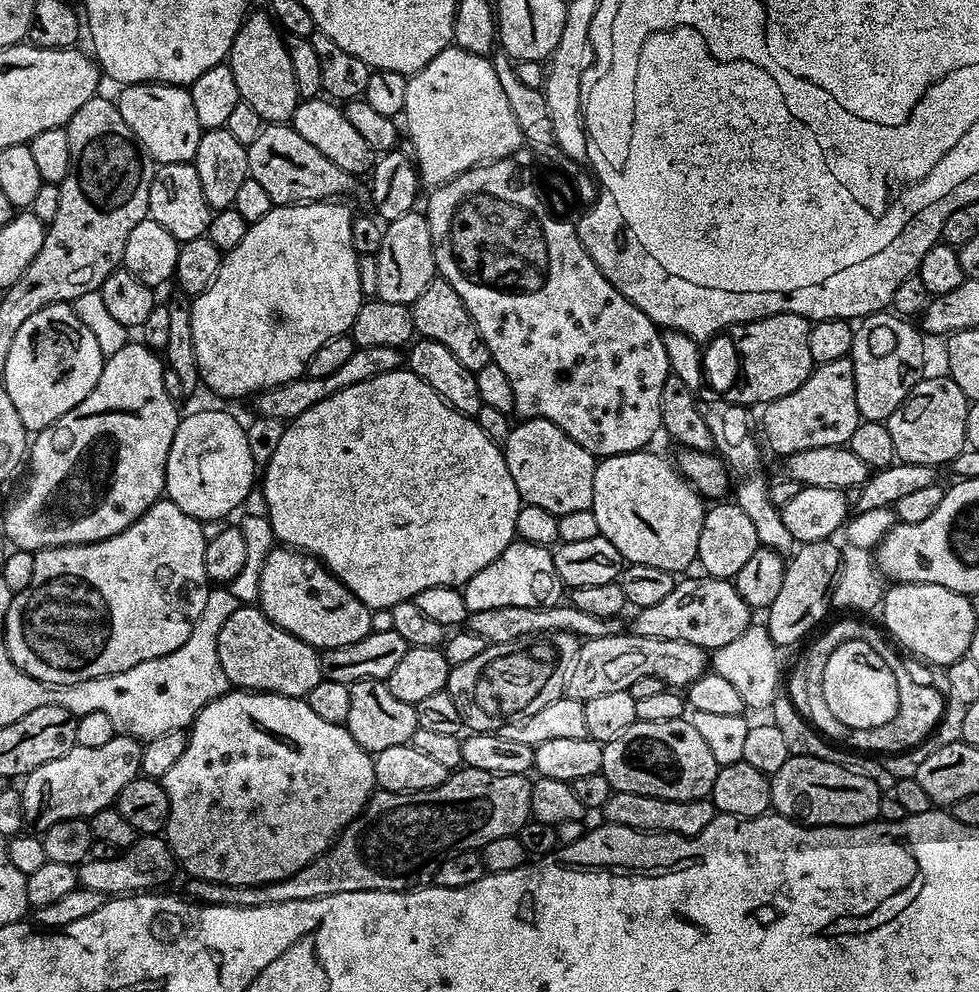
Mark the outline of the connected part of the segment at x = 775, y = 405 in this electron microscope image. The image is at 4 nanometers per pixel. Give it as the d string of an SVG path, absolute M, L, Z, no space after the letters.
M843 356L838 358L838 362L815 365L812 373L806 378L806 382L798 386L798 390L763 405L762 412L764 412L764 436L768 439L769 446L781 458L793 456L802 450L814 450L814 446L847 445L850 434L854 434L854 430L861 421L854 390L854 366L851 359Z

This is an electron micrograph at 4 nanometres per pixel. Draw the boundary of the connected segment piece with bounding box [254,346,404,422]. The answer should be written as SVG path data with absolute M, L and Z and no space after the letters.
M370 346L356 348L352 352L349 361L340 370L336 370L334 374L327 375L324 379L305 375L280 387L269 388L267 391L259 393L254 402L258 406L257 413L260 416L276 417L279 420L290 422L298 414L305 413L310 406L325 400L330 394L334 394L340 389L345 389L346 386L368 381L370 378L377 377L378 374L395 372L403 365L403 362L403 351L396 347Z

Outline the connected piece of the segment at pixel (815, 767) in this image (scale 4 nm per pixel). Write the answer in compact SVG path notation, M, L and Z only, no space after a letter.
M791 756L782 762L782 770L771 773L772 808L775 815L810 828L855 828L857 824L871 824L879 817L882 789L870 778L862 778L859 770L844 768L843 763L826 762L822 758Z

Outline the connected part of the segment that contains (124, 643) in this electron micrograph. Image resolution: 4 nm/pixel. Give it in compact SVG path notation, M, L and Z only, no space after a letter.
M160 499L157 504L150 506L142 518L138 518L126 530L114 534L105 540L99 540L93 544L74 544L70 548L44 548L34 555L34 578L30 578L30 586L26 590L15 593L10 602L10 610L2 617L4 632L2 639L6 642L10 658L16 666L30 674L35 680L41 680L43 684L55 685L56 679L75 682L89 680L99 676L118 674L122 670L130 670L142 662L150 662L154 658L162 658L190 638L202 610L206 606L206 598L210 591L210 581L206 574L206 539L205 525L195 520L190 514L186 514L173 500Z

